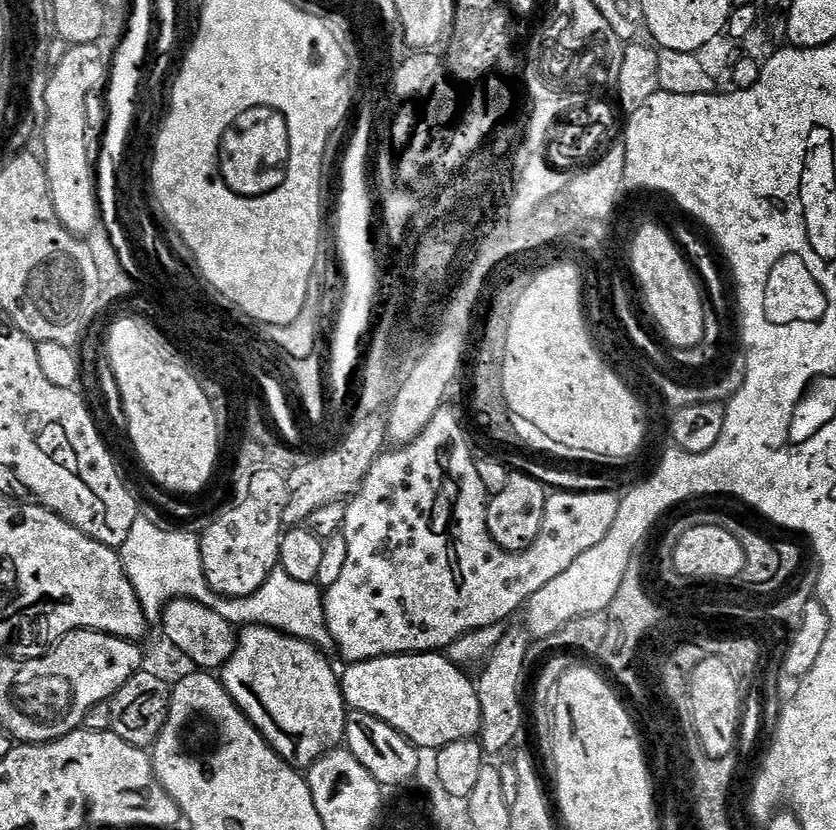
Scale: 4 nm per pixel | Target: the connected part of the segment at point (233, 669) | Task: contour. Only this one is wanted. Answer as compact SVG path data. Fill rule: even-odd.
M249 624L239 629L236 649L222 667L222 683L230 698L234 698L272 749L297 770L308 769L329 750L344 744L344 724L348 720L344 692L340 689L338 672L324 656L327 655L321 649L305 640L287 636L273 628Z

